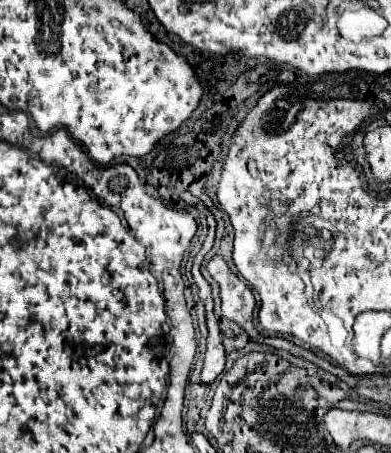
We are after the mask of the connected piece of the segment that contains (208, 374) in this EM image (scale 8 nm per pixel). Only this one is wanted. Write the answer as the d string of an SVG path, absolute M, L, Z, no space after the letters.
M209 331L207 351L205 351L203 369L201 369L201 381L213 383L223 369L225 369L225 349L221 341L221 331Z

